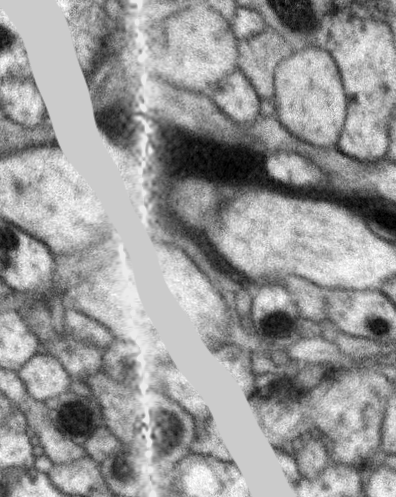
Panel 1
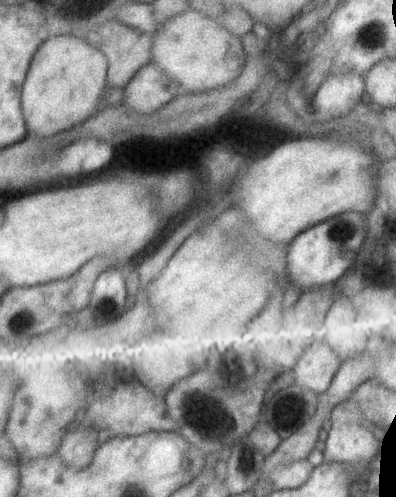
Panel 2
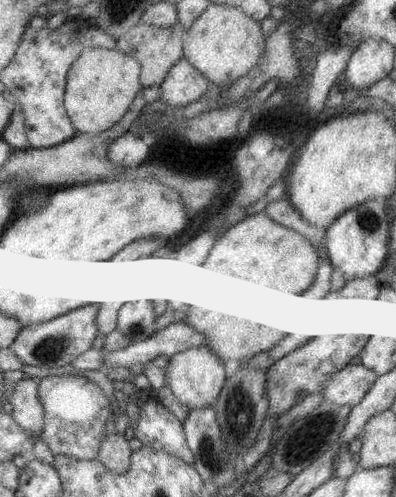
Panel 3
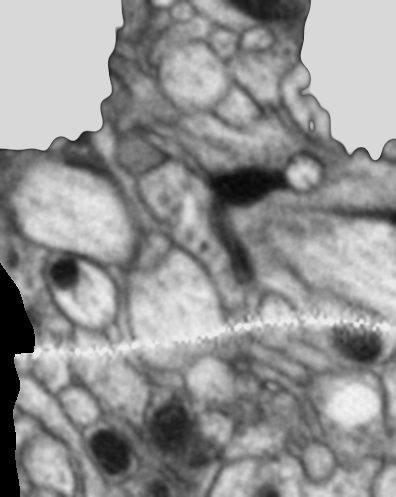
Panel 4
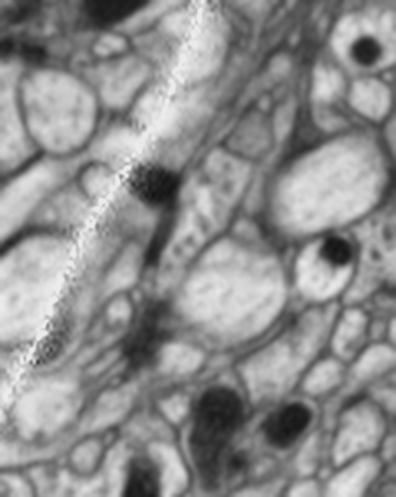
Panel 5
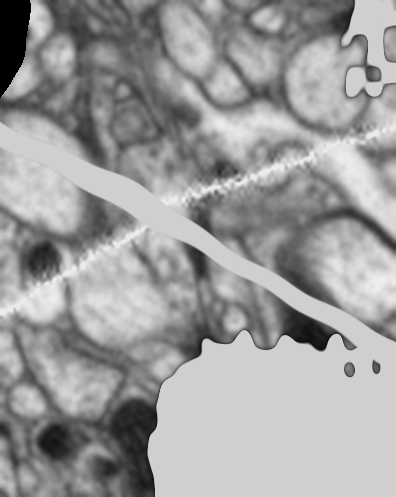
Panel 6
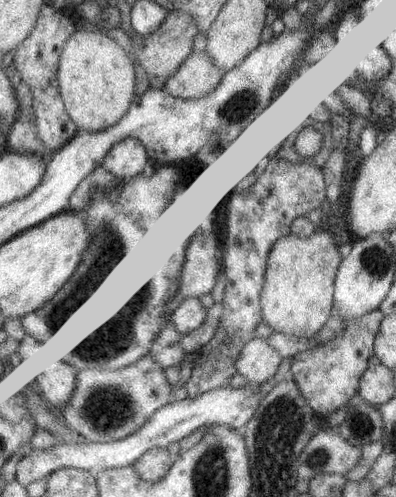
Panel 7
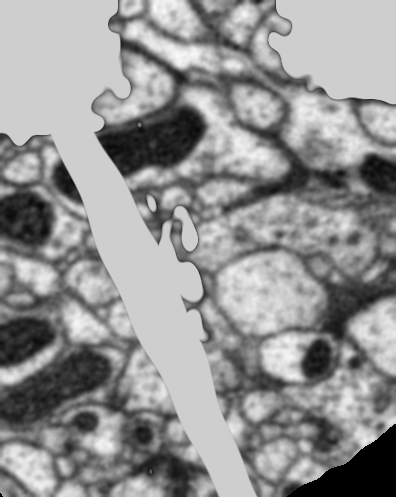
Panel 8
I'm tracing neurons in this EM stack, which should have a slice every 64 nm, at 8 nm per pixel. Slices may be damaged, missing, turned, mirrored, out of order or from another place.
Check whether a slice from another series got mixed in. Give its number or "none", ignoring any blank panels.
none

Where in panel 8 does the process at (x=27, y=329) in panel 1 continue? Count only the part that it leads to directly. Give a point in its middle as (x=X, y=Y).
(x=256, y=406)

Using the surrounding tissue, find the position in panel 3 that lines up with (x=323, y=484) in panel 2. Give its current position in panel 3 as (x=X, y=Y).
(x=358, y=493)

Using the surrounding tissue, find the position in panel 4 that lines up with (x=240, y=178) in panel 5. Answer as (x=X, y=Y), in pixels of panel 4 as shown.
(x=149, y=191)

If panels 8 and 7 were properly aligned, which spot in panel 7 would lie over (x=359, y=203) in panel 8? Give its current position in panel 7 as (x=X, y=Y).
(x=269, y=164)

